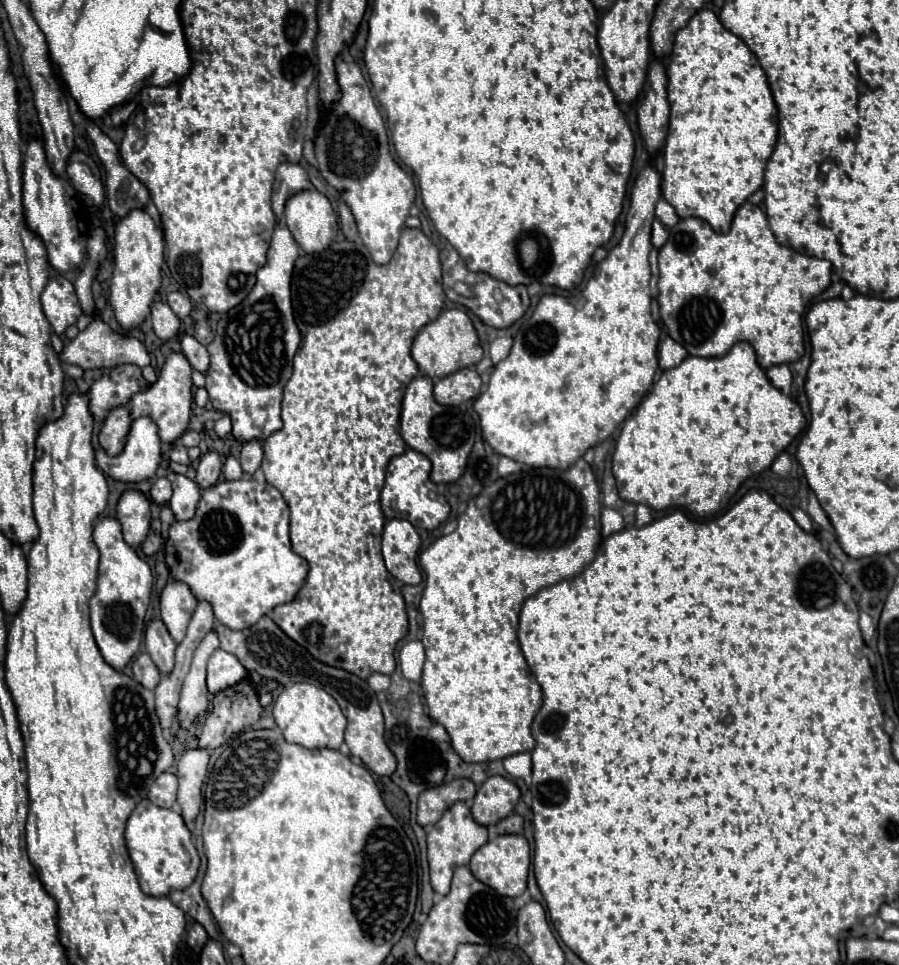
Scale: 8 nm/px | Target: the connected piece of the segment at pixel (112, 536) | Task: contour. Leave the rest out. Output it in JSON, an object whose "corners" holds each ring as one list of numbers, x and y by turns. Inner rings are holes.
{"corners":[[103,517,95,523,93,541,99,547,99,579,97,593,91,597,91,629,103,659,115,667,123,669,139,651,143,629,145,629,145,611,151,597,153,575,149,565,123,541,121,523,115,517]]}

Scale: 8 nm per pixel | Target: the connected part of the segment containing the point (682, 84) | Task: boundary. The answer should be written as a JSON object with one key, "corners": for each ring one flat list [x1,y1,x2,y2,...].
{"corners":[[703,9,691,17,687,27,677,31,675,43,673,43,673,55,669,57,669,65,667,65,667,79,669,79,667,99,671,105,671,119,669,119,669,135,667,135,667,143,665,143,665,151,663,151,661,194,667,203,671,203,675,207,679,217,697,217,697,219,707,221,717,233,727,233,731,219,733,219,733,213,739,209,739,205,743,205,749,195,753,195,757,189,761,189,765,161,769,161,769,157,773,153,773,145,777,143,777,121,773,121,777,117,777,107,775,107,773,95,769,91,765,71,761,69,761,65,759,65,757,57,751,53,751,49,737,35,733,35,729,29,725,29,718,16,711,9]]}

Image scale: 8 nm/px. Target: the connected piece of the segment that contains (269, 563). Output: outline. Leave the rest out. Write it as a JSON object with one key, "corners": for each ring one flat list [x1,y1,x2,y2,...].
{"corners":[[253,479,219,481,205,489,193,519,171,523,165,541,165,565,169,567,169,577,189,585,197,601,207,601,213,607,215,619,229,629,247,629,273,607,289,603,305,583,309,571,307,561,291,549,289,507,283,495,273,485,261,485]]}

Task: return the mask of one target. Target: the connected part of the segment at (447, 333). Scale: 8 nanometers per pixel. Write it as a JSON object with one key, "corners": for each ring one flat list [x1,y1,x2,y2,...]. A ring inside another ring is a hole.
{"corners":[[447,309,417,333,417,337,413,339,411,357,419,365,421,373,429,377,445,377,449,373,455,373,457,369,477,365,483,357,483,349,467,313,461,309]]}

